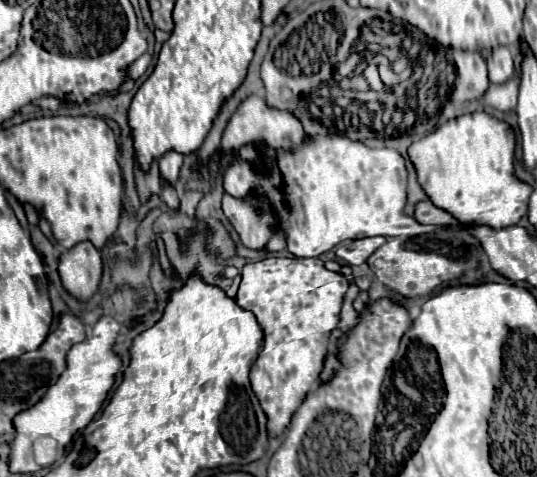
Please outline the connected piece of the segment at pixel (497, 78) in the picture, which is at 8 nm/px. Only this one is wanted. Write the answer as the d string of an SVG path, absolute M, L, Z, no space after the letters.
M504 46L496 48L492 56L488 58L488 76L492 84L502 84L510 80L514 74L514 62L512 62L512 52Z

